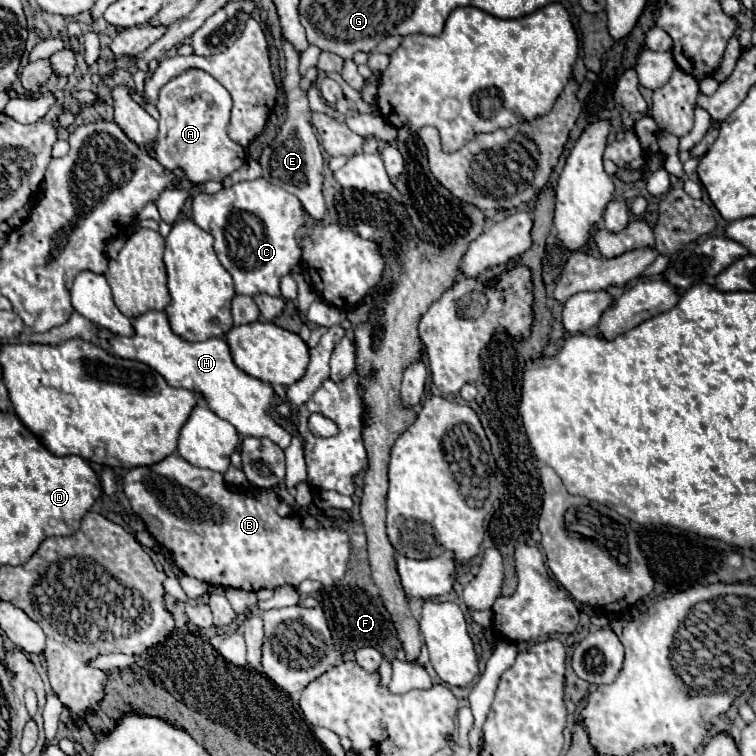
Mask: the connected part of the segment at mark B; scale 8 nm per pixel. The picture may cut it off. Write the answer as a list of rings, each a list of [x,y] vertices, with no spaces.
[[[172,454],[152,466],[132,468],[124,476],[124,494],[130,500],[132,510],[144,520],[148,532],[172,552],[178,568],[206,584],[252,592],[258,592],[260,588],[278,588],[284,584],[298,588],[302,580],[316,580],[322,586],[332,586],[342,580],[346,572],[350,544],[348,534],[340,526],[324,526],[316,532],[304,530],[298,516],[282,518],[276,514],[276,506],[280,502],[276,494],[266,494],[264,490],[258,496],[232,492],[226,488],[222,474],[196,468],[178,454]]]

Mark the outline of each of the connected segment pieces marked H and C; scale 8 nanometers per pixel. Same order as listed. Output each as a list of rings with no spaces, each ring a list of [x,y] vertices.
[[[148,310],[132,318],[132,328],[134,328],[132,336],[120,336],[106,328],[98,328],[98,336],[108,340],[110,352],[114,356],[148,364],[158,374],[162,374],[166,382],[174,388],[200,392],[206,404],[210,406],[210,410],[216,412],[226,422],[230,422],[238,430],[238,434],[256,436],[256,438],[264,436],[276,442],[280,448],[290,446],[292,436],[272,416],[272,404],[274,404],[272,386],[238,370],[226,340],[222,338],[208,338],[202,342],[184,340],[182,336],[172,332],[166,312],[158,312],[158,310]]]
[[[258,178],[252,182],[238,182],[230,188],[216,192],[216,194],[194,196],[192,220],[202,230],[206,230],[208,234],[214,236],[216,256],[222,262],[222,266],[230,272],[230,276],[234,278],[236,292],[240,292],[240,294],[254,296],[254,294],[266,292],[272,296],[280,296],[280,278],[284,274],[288,274],[290,268],[294,264],[298,264],[302,258],[302,248],[298,244],[296,234],[300,228],[308,226],[308,214],[296,196],[292,196],[290,192],[286,192],[280,186],[268,184],[268,180],[264,180],[264,178]]]

